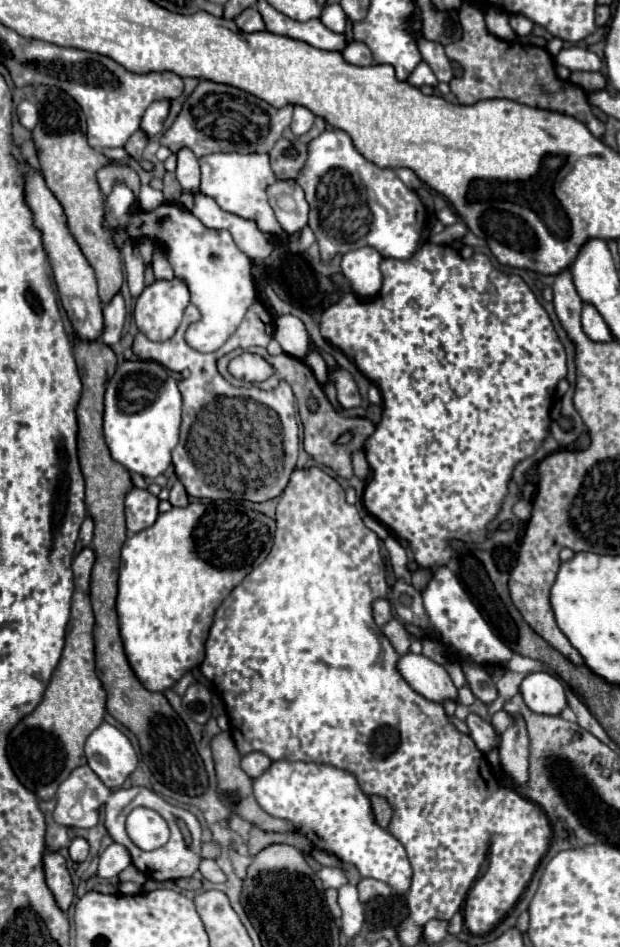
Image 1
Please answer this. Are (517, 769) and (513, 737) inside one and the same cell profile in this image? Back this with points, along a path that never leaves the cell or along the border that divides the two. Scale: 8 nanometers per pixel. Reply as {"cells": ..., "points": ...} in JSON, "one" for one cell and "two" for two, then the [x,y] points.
{"cells":"one","points":[[507,753]]}

